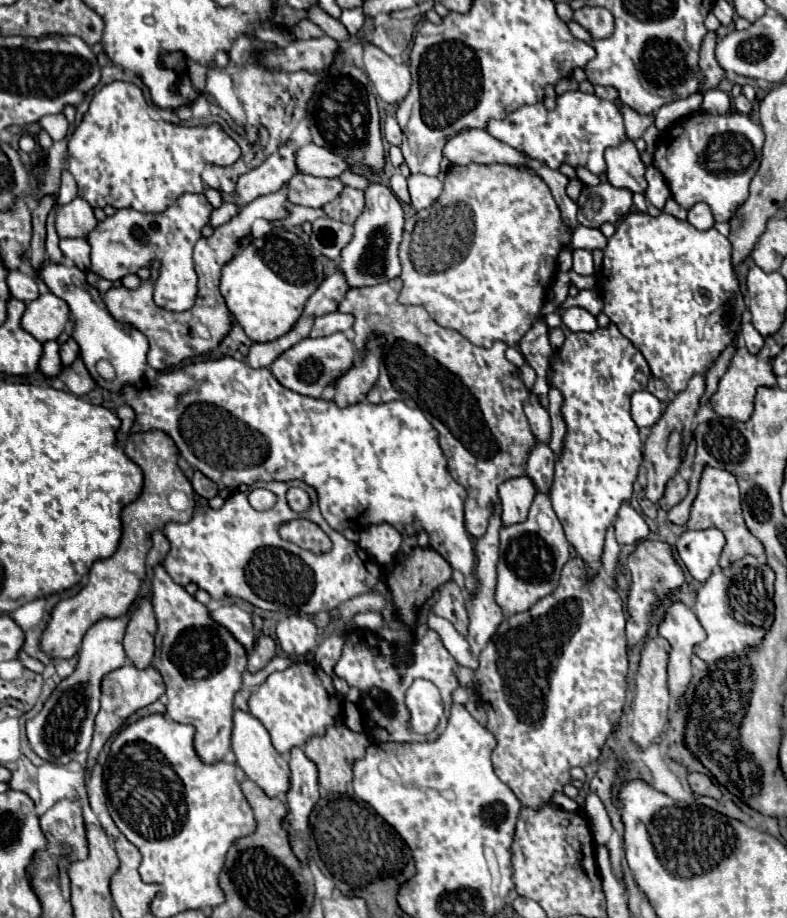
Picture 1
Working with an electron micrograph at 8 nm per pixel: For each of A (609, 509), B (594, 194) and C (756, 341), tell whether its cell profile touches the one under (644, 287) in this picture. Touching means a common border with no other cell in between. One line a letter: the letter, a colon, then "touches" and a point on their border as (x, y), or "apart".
A: touches (633, 346)
B: touches (624, 216)
C: touches (740, 332)

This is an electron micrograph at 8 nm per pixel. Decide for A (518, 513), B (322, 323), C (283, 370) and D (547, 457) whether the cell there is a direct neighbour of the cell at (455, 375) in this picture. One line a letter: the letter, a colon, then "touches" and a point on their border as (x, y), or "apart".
A: touches (504, 482)
B: touches (349, 314)
C: touches (354, 346)
D: touches (527, 459)

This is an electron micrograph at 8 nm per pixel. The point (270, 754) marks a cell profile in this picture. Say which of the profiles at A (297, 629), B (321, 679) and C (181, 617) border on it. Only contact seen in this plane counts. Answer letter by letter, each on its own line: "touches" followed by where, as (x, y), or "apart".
A: apart
B: touches (268, 733)
C: touches (232, 730)

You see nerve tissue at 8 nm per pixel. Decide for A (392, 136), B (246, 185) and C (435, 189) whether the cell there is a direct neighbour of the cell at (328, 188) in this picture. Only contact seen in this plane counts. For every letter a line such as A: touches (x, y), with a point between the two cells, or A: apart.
A: apart
B: touches (292, 176)
C: apart

